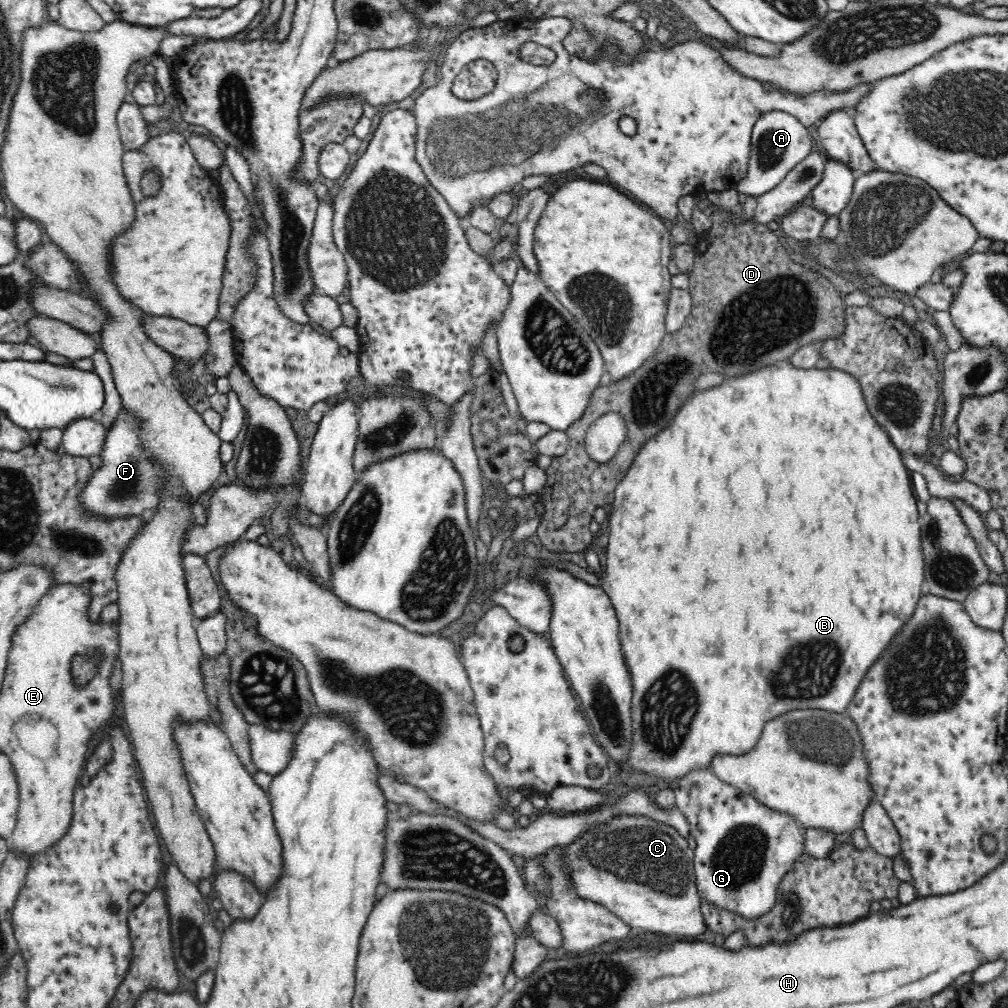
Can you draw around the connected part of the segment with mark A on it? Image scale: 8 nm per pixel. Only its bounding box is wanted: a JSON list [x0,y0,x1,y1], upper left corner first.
[735,110,812,198]

